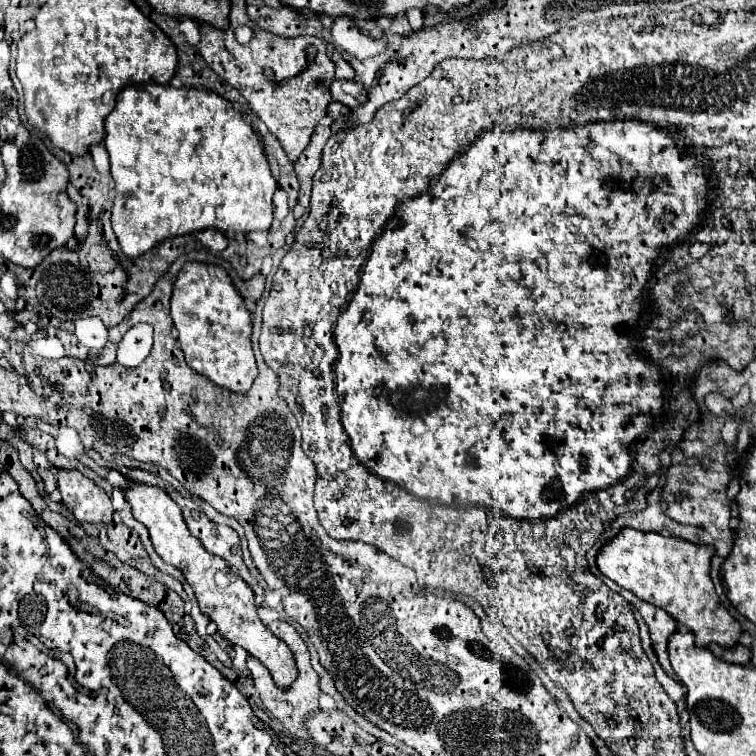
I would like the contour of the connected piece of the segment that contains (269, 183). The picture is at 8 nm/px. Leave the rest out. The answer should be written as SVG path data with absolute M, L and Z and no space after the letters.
M159 84L127 86L117 96L113 112L105 118L105 132L105 148L115 180L113 232L127 258L135 260L167 238L209 228L233 236L243 234L245 238L255 230L269 232L273 222L273 194L279 184L271 174L253 128L219 94Z

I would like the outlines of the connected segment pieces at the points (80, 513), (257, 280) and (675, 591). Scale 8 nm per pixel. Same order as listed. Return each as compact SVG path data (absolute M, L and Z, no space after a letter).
M59 470L57 486L63 494L63 504L75 514L79 522L107 524L113 518L111 498L95 486L89 478L75 470Z
M257 274L251 280L243 282L239 292L241 292L243 298L251 298L253 302L259 302L259 298L263 294L263 286L265 286L265 278L263 278L263 274Z
M623 528L599 550L597 568L605 578L633 592L637 598L663 608L677 622L691 628L691 632L695 634L695 644L699 648L711 644L731 646L737 642L741 626L721 606L715 594L713 582L709 578L711 556L713 548L709 546L695 546L673 536Z

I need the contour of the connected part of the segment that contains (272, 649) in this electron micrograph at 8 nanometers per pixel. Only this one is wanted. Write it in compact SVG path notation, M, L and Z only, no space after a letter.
M129 480L127 488L121 488L121 490L125 494L125 500L131 504L135 520L141 522L143 526L147 526L155 552L163 558L163 562L167 562L183 572L183 576L187 578L189 586L195 592L195 598L199 600L201 612L211 622L215 622L219 634L225 640L229 640L231 644L245 648L251 656L261 660L267 666L267 670L271 672L275 684L279 688L287 688L291 684L291 680L295 680L295 674L297 674L293 656L291 656L287 644L277 640L265 628L265 624L257 618L253 590L245 584L245 580L237 574L231 574L227 562L221 556L215 556L203 548L203 544L189 532L181 508L163 488Z

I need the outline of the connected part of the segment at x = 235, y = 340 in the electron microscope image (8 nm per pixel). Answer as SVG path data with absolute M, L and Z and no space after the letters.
M187 262L173 284L171 318L189 368L235 394L249 392L257 376L251 348L251 314L223 268Z

